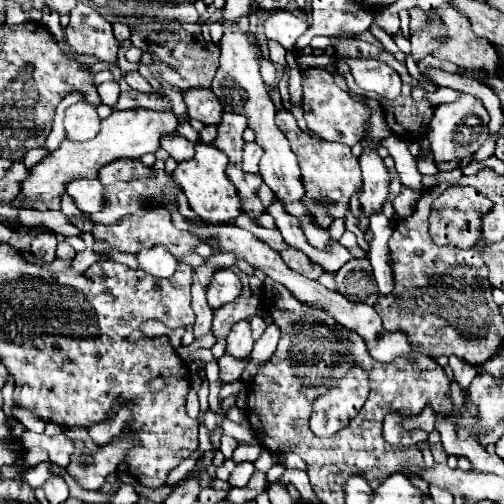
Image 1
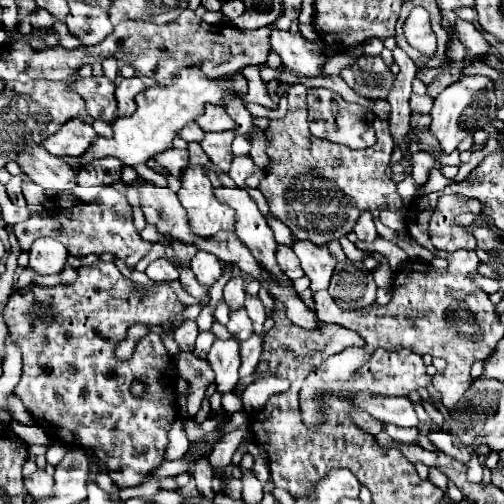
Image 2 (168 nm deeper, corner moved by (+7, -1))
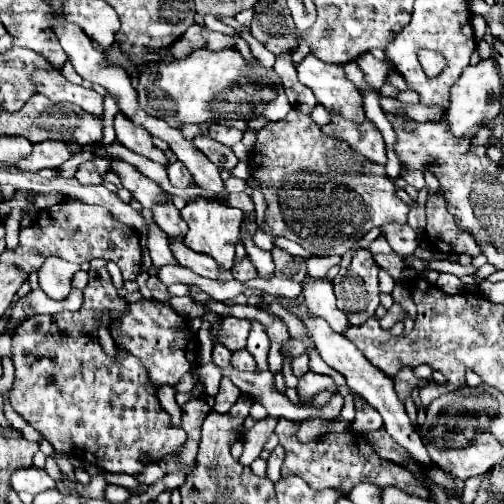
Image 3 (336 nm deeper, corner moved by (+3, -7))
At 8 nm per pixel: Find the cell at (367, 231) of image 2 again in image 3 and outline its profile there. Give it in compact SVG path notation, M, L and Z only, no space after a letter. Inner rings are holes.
M368 248L356 250L348 270L338 272L332 280L338 308L348 316L350 324L364 324L380 304L378 266Z

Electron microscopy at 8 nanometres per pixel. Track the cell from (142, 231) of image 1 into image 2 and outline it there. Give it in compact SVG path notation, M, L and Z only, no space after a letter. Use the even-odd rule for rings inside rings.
M104 188L102 196L96 198L94 202L80 202L72 208L48 208L40 214L32 214L26 222L14 224L12 226L22 250L30 250L32 242L38 236L50 236L50 238L58 238L60 242L64 242L66 250L72 256L88 256L88 254L102 254L102 252L110 252L112 256L120 258L128 268L134 268L148 252L150 252L150 242L144 242L140 238L140 234L134 230L132 224L132 206L128 204L126 196L120 194L114 188Z

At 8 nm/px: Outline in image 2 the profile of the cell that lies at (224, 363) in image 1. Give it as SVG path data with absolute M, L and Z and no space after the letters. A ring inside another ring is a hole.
M182 352L176 360L176 374L178 378L188 382L186 390L186 404L188 415L194 417L200 410L200 398L204 398L204 392L212 378L212 368L206 360L196 358L192 352Z

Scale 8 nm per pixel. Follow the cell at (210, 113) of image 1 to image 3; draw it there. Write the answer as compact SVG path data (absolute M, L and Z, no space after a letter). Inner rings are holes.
M212 122L210 128L208 128L208 136L218 140L224 146L234 146L236 142L242 140L242 130L232 128L232 126L224 126L224 124L218 124L218 122Z

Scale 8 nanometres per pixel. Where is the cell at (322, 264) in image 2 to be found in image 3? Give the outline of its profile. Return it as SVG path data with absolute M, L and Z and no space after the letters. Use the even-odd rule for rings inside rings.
M306 276L302 282L302 288L304 288L302 294L306 298L308 310L314 316L324 318L332 326L332 330L344 332L344 328L348 326L348 318L344 316L344 312L336 308L336 296L332 290L332 282L326 278Z

